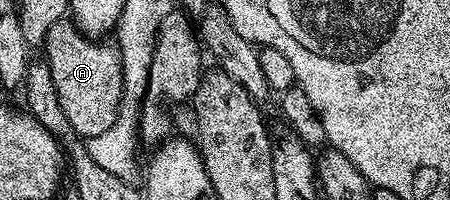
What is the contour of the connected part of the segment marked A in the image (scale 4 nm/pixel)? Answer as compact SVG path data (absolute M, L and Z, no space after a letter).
M69 20L64 26L48 31L43 56L54 79L55 94L64 114L81 139L88 140L103 134L118 114L122 96L122 60L116 45L95 41L76 28Z

